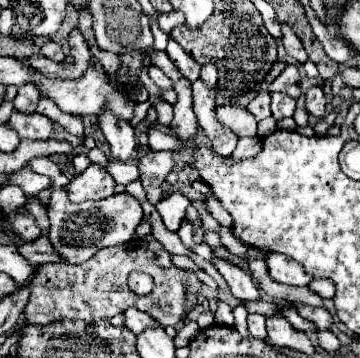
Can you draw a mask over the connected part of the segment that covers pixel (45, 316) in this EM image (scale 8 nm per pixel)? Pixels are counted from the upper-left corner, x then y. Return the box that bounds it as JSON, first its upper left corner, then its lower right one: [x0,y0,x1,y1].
[23,234,189,326]

